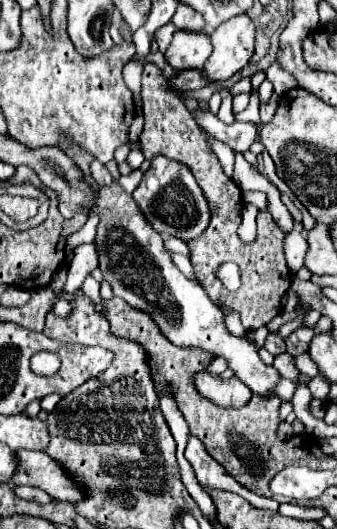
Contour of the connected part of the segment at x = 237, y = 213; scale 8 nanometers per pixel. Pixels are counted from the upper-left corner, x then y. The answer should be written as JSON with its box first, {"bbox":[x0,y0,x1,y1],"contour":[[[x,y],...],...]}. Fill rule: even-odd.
{"bbox":[139,63,291,327],"contour":[[[147,63],[143,69],[141,81],[141,97],[143,97],[143,113],[145,113],[145,129],[139,137],[141,151],[145,159],[151,161],[155,155],[165,155],[175,159],[191,169],[199,187],[203,189],[209,207],[211,207],[211,223],[203,231],[201,237],[189,241],[189,257],[193,263],[193,273],[197,283],[203,285],[205,293],[209,293],[211,301],[219,307],[227,307],[239,311],[243,325],[263,327],[281,311],[281,297],[291,287],[291,275],[285,265],[283,255],[283,231],[275,225],[268,211],[261,211],[257,220],[257,241],[253,245],[245,245],[237,237],[237,227],[241,223],[241,189],[223,173],[217,155],[211,151],[205,133],[195,125],[191,113],[181,103],[179,95],[171,93],[161,69],[153,63]],[[235,261],[241,267],[241,289],[231,293],[221,281],[215,277],[215,271],[221,263]]]}

